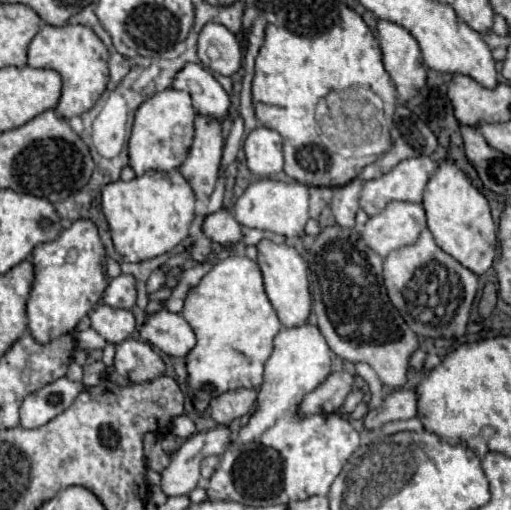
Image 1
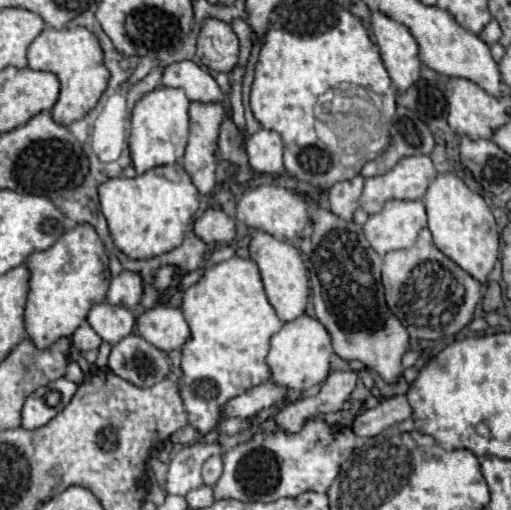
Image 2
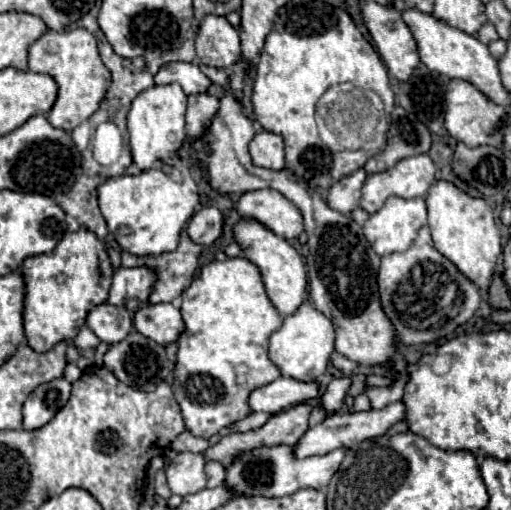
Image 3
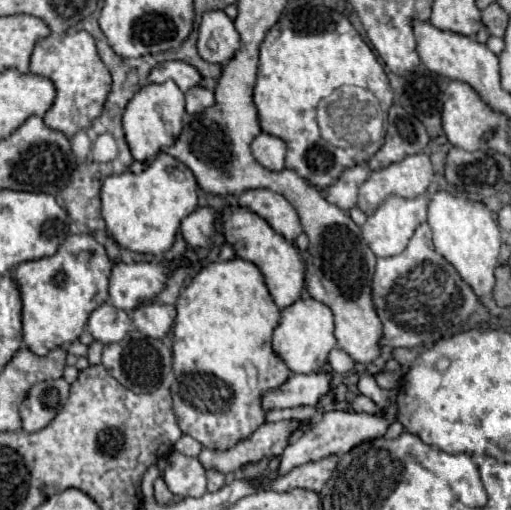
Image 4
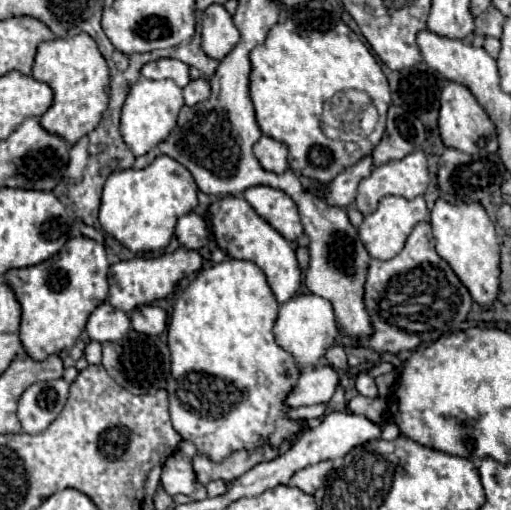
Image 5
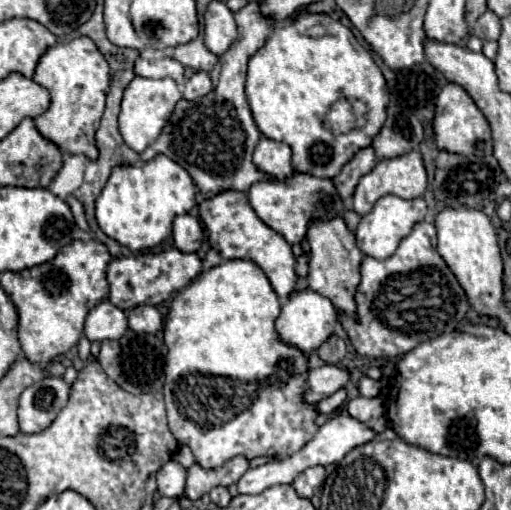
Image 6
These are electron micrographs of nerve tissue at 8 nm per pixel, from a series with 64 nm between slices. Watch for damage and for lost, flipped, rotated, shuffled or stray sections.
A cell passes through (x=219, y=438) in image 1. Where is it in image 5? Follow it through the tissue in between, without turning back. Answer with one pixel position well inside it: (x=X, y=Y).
(x=179, y=477)

